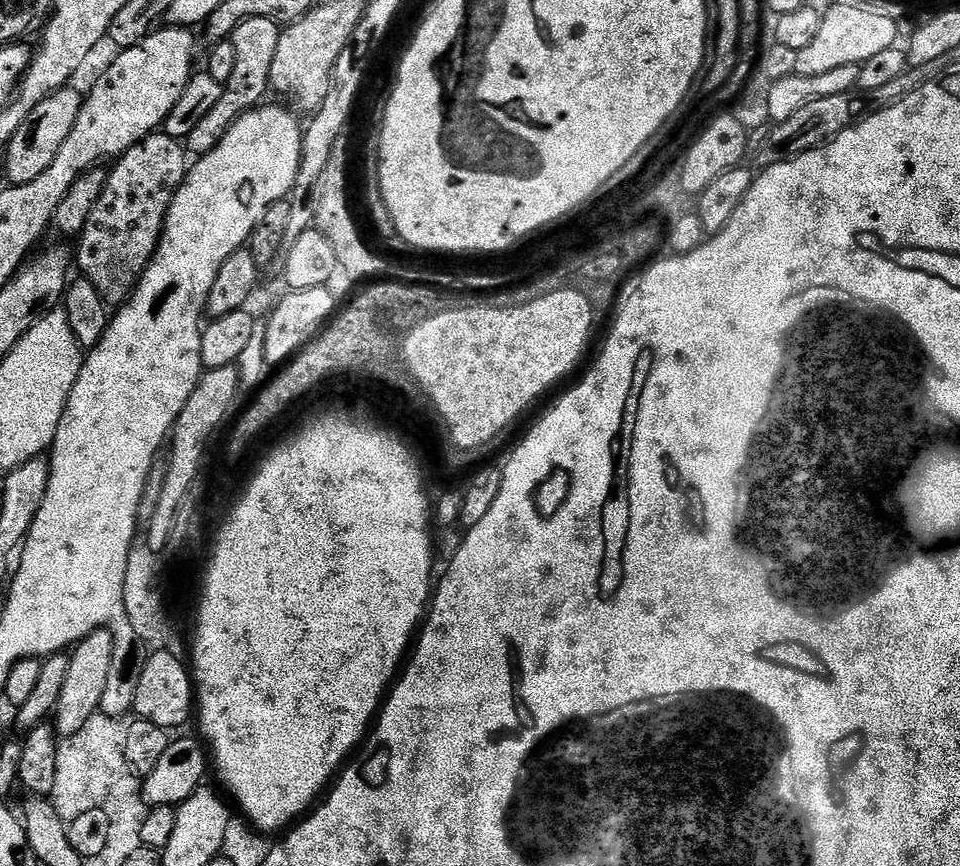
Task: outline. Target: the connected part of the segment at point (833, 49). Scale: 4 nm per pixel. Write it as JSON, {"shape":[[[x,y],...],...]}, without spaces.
{"shape":[[[836,2],[829,12],[823,13],[823,18],[822,30],[818,30],[814,42],[798,52],[798,74],[826,74],[829,70],[838,70],[838,66],[861,65],[897,43],[897,21],[882,18],[882,14],[874,14],[865,8],[842,6]]]}

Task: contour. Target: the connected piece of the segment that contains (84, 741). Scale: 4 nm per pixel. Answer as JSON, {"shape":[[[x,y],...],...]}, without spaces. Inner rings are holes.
{"shape":[[[97,714],[82,726],[82,730],[59,741],[50,801],[64,821],[87,812],[105,812],[106,802],[110,802],[116,794],[122,794],[120,780],[132,773],[124,757],[125,731],[125,725],[117,717]]]}

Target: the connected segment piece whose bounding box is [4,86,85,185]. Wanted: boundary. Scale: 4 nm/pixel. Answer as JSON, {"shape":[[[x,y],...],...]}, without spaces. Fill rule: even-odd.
{"shape":[[[65,86],[50,94],[50,98],[42,98],[42,102],[38,102],[38,106],[26,114],[26,122],[18,126],[18,134],[14,134],[14,138],[6,145],[5,152],[8,153],[4,156],[4,172],[8,175],[9,185],[34,182],[38,174],[46,174],[46,170],[50,170],[50,162],[58,158],[62,142],[70,138],[70,130],[74,130],[74,122],[78,122],[84,101],[83,95],[71,86]]]}

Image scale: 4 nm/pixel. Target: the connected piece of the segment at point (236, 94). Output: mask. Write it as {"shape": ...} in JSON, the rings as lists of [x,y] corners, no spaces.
{"shape":[[[246,18],[232,32],[230,39],[234,42],[235,65],[234,71],[231,72],[230,78],[224,86],[222,98],[218,98],[218,103],[211,108],[210,114],[190,130],[186,141],[186,148],[193,157],[199,158],[205,156],[242,118],[247,112],[254,108],[261,107],[264,95],[270,92],[270,66],[274,66],[274,53],[278,50],[278,38],[282,31],[281,25],[274,23],[270,18]]]}

